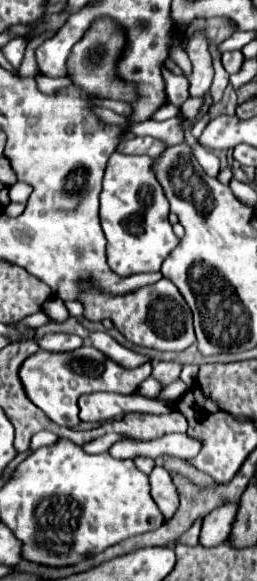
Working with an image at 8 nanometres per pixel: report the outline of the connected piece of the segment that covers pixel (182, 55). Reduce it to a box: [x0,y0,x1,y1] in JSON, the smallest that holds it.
[169,44,192,78]

